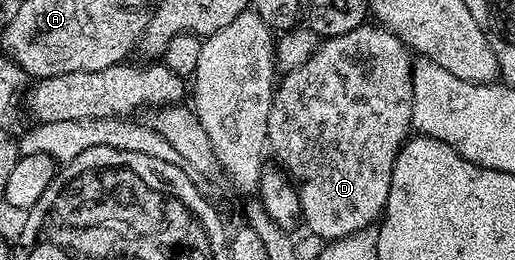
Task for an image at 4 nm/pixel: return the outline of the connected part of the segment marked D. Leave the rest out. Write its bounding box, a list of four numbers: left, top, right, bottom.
[268,24,414,240]

